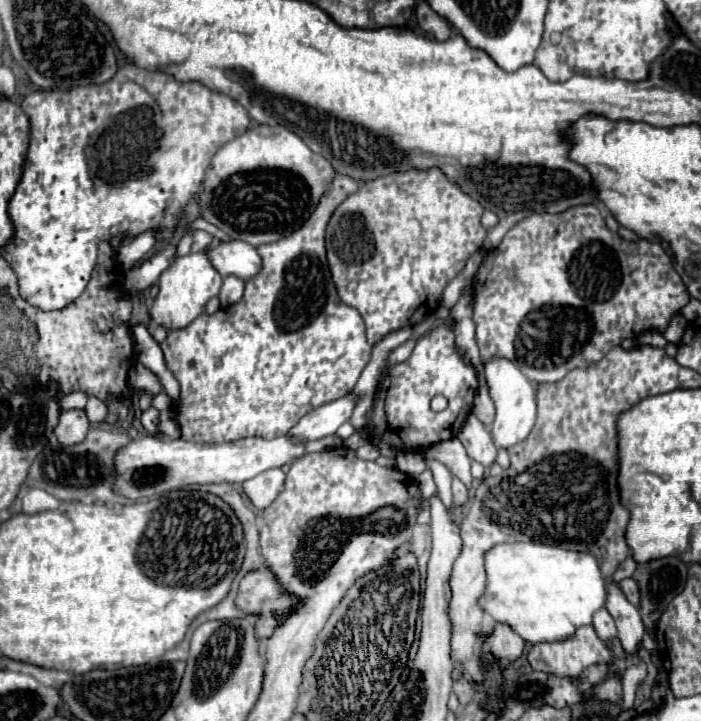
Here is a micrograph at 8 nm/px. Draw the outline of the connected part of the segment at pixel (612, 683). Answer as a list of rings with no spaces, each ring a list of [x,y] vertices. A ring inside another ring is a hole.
[[[610,678],[610,680],[604,680],[604,684],[598,684],[596,688],[592,688],[592,692],[600,700],[618,702],[622,698],[622,682],[618,678]]]

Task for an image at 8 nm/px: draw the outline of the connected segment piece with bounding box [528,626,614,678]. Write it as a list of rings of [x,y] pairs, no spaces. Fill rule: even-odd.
[[[580,626],[576,630],[574,636],[570,636],[568,640],[560,640],[560,642],[542,642],[542,644],[534,644],[528,652],[528,662],[534,670],[542,670],[548,674],[556,674],[556,676],[578,676],[586,666],[590,664],[598,664],[598,662],[612,662],[614,654],[612,650],[608,650],[604,646],[604,642],[596,636],[592,626]]]

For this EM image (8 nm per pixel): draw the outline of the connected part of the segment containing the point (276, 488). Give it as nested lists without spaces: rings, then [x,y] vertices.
[[[270,468],[270,470],[246,480],[242,484],[242,488],[244,488],[244,494],[250,498],[250,502],[262,510],[268,504],[272,504],[272,500],[282,490],[282,484],[284,484],[284,472],[280,468]]]

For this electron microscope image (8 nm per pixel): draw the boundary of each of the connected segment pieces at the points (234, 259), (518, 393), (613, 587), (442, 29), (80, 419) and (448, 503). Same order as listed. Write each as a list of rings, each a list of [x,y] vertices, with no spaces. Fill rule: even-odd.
[[[242,240],[222,242],[216,248],[208,250],[212,266],[226,278],[230,274],[248,280],[260,270],[260,256],[254,246]]]
[[[496,358],[486,362],[486,382],[490,388],[492,402],[496,404],[496,420],[492,424],[492,436],[496,446],[512,446],[522,442],[534,426],[536,420],[536,392],[530,380],[510,362],[504,358]]]
[[[610,582],[608,588],[608,600],[606,600],[606,608],[610,612],[610,616],[616,620],[616,628],[618,628],[618,638],[622,642],[622,648],[626,654],[638,654],[638,648],[642,644],[642,636],[644,636],[644,624],[640,620],[638,608],[632,606],[624,594],[620,592],[618,584]]]
[[[420,2],[416,6],[416,20],[418,20],[420,30],[424,30],[428,36],[432,36],[440,42],[448,40],[452,36],[450,24],[444,18],[440,18],[436,12],[432,12],[432,8],[426,2]]]
[[[66,410],[60,414],[54,434],[62,446],[70,446],[70,444],[78,444],[80,440],[84,440],[88,430],[90,430],[90,422],[84,410]]]
[[[425,458],[425,463],[427,467],[432,470],[438,496],[448,509],[452,508],[451,473],[443,464],[436,460],[428,460]]]

